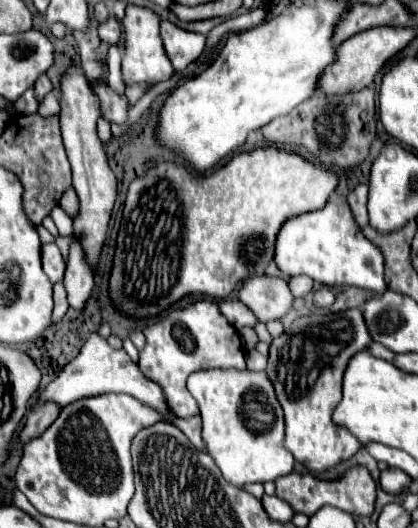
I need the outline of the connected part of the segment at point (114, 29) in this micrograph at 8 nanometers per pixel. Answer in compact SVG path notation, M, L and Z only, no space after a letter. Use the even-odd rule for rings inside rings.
M109 17L105 23L99 25L99 39L111 45L119 45L121 41L121 21L117 17Z

